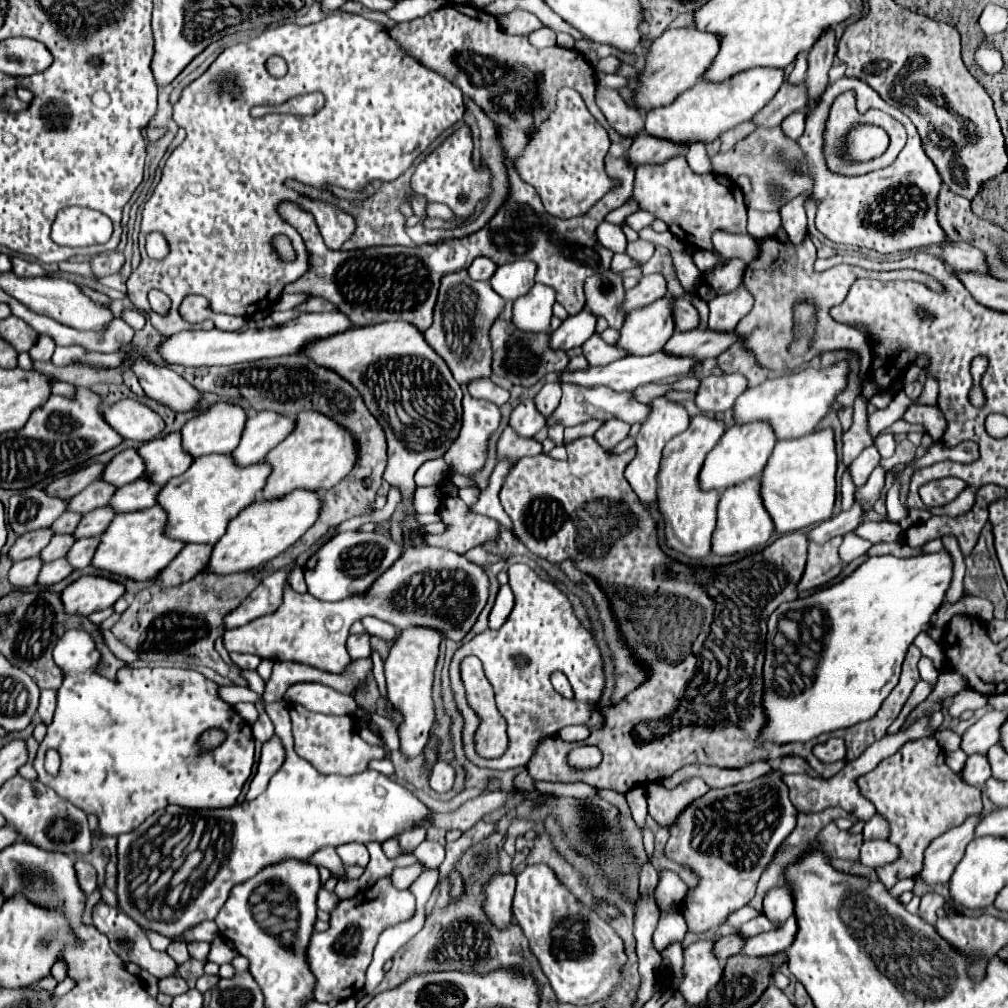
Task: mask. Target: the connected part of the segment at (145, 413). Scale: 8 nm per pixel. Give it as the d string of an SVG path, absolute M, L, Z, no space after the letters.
M122 399L106 407L104 419L124 439L132 439L140 443L158 437L166 427L164 419L148 405L140 403L138 399Z

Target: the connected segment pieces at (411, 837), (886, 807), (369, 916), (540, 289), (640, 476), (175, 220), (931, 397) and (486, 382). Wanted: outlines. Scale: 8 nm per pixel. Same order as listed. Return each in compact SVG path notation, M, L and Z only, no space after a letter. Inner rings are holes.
M418 825L418 827L402 833L402 835L398 837L398 841L400 841L400 845L402 845L404 849L412 851L414 847L418 847L418 845L424 841L424 835L426 835L426 827L424 827L424 825Z
M926 737L906 743L900 751L896 751L894 755L890 755L884 761L878 763L874 770L862 775L857 783L860 787L860 793L866 799L870 799L874 803L876 811L890 823L888 841L900 849L900 855L894 863L882 865L882 867L876 869L878 879L888 889L904 877L916 877L918 875L918 871L922 869L924 851L934 837L946 833L948 829L952 829L956 825L962 825L964 819L982 813L982 795L980 795L982 791L978 787L970 787L968 783L964 783L952 769L948 769L948 765L944 765L944 753L938 747L938 742L934 737Z
M390 877L380 879L368 891L352 899L340 901L330 913L330 929L324 933L312 933L310 947L306 951L306 959L310 959L310 971L318 979L314 985L314 1001L342 1001L362 991L378 935L390 925L412 919L414 911L416 899L410 889L396 889L390 883Z
M536 283L526 295L514 301L512 323L520 331L534 331L534 333L548 331L552 305L554 305L554 291L546 285Z
M658 397L650 403L652 411L648 415L648 419L642 423L640 427L640 433L636 437L636 447L638 447L638 453L634 457L634 461L628 463L624 475L626 475L626 481L630 483L632 491L638 495L638 499L642 501L642 505L652 505L656 501L656 475L658 475L658 467L660 467L660 457L662 457L662 449L664 445L678 433L686 431L686 425L690 425L690 419L688 419L688 413L684 407L680 407L678 403L674 401L668 401L664 397Z
M334 13L326 19L322 19L320 23L314 23L314 25L306 25L306 27L300 27L300 25L282 25L282 27L272 27L272 29L266 29L262 35L250 39L248 43L238 43L238 45L232 45L228 49L224 49L218 59L212 63L212 67L202 75L198 77L194 83L190 83L184 91L182 91L182 97L180 101L176 103L174 107L174 121L186 129L186 139L182 141L180 147L174 149L174 153L170 155L170 159L166 161L166 167L162 171L162 179L152 195L152 199L146 203L144 207L144 213L142 213L142 229L140 229L140 251L144 249L144 243L146 243L146 237L148 233L162 233L168 241L168 255L164 257L164 261L158 261L158 259L152 259L148 257L146 249L142 251L142 261L138 265L138 269L132 271L130 279L128 279L128 297L130 301L134 303L136 309L144 311L148 317L150 317L150 323L154 325L156 331L160 331L164 337L170 337L178 331L184 331L184 329L190 329L190 327L198 327L198 329L212 329L214 325L212 323L188 323L186 319L180 317L180 303L184 301L186 295L204 295L208 301L210 301L210 309L214 313L228 313L228 315L240 315L240 317L250 317L254 315L256 311L262 313L262 311L270 311L276 303L276 299L280 297L284 285L300 279L309 268L309 256L308 251L303 243L302 237L290 223L286 223L280 213L278 213L278 205L284 201L284 199L292 199L292 201L298 201L298 205L302 209L306 209L308 213L314 215L316 219L316 225L320 229L320 235L324 237L324 243L330 247L330 249L340 249L342 243L352 235L354 231L354 219L342 211L338 211L336 207L332 205L324 205L324 203L318 203L318 201L310 201L310 199L304 199L300 195L296 195L294 191L286 189L285 181L288 179L294 179L302 185L340 185L344 189L350 189L350 191L364 191L366 185L372 183L372 179L396 179L400 177L410 165L412 161L418 157L418 153L426 151L428 145L442 133L446 131L448 127L452 127L454 123L458 123L464 115L464 93L454 85L450 83L448 79L444 79L442 75L434 73L432 69L420 65L416 59L412 59L410 55L402 53L398 49L398 45L388 37L386 29L378 23L372 23L372 21L366 21L364 17L360 15L354 15L354 13ZM270 55L282 55L288 63L288 73L282 77L282 79L276 79L276 77L270 77L266 67L264 67L264 61L270 57ZM306 93L322 93L326 97L326 105L314 115L314 117L294 117L294 115L283 115L283 114L268 114L262 117L262 119L252 119L250 117L250 111L252 107L256 105L266 105L266 103L284 103L288 99L292 99L294 95L306 95ZM276 233L286 233L291 240L294 250L298 253L296 261L292 263L282 263L274 253L272 253L272 247L270 247L270 239L272 235ZM152 289L160 289L164 291L170 299L172 299L172 309L166 317L160 317L156 315L150 305L148 305L148 293Z
M926 379L926 385L924 385L924 391L922 391L922 397L919 398L917 404L920 405L934 405L936 403L936 395L938 395L938 385L934 379Z
M474 379L474 383L468 383L468 391L474 399L498 401L498 405L504 405L510 397L510 393L506 389L494 385L490 379Z

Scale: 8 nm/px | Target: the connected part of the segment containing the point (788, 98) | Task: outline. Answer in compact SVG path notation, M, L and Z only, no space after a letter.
M784 81L780 91L774 95L774 99L752 121L762 125L762 127L780 125L786 115L802 109L806 105L806 101L808 101L808 87L806 87L806 83L800 83L798 87L794 87L792 83Z

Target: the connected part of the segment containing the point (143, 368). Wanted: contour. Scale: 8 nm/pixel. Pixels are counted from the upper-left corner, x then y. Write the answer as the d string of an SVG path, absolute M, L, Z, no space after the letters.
M138 359L136 365L132 367L136 373L142 389L146 395L172 411L178 413L188 413L196 411L202 401L202 393L194 389L186 379L182 379L178 373L174 373L170 367L162 365L156 367L144 359Z

